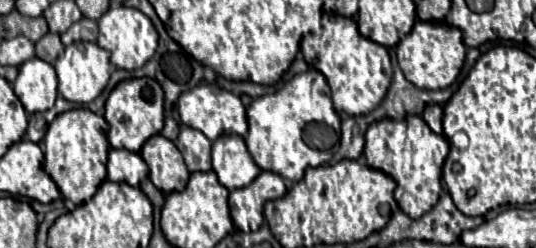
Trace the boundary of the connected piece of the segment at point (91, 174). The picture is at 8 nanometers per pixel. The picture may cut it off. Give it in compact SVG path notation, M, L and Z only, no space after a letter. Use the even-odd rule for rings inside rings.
M87 108L63 112L48 126L47 134L43 138L45 172L59 186L61 194L73 204L87 202L107 176L105 172L107 152L109 152L107 130L109 124L105 122L105 118Z

